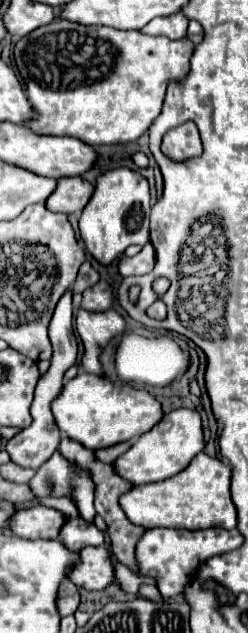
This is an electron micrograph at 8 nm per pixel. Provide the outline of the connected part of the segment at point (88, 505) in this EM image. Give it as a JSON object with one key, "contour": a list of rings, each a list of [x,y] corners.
{"contour":[[[56,452],[30,480],[30,488],[36,496],[52,496],[52,494],[72,494],[76,498],[76,506],[80,506],[80,516],[84,520],[94,520],[94,494],[92,494],[92,480],[88,474],[72,466],[70,462],[62,462],[60,452]]]}

